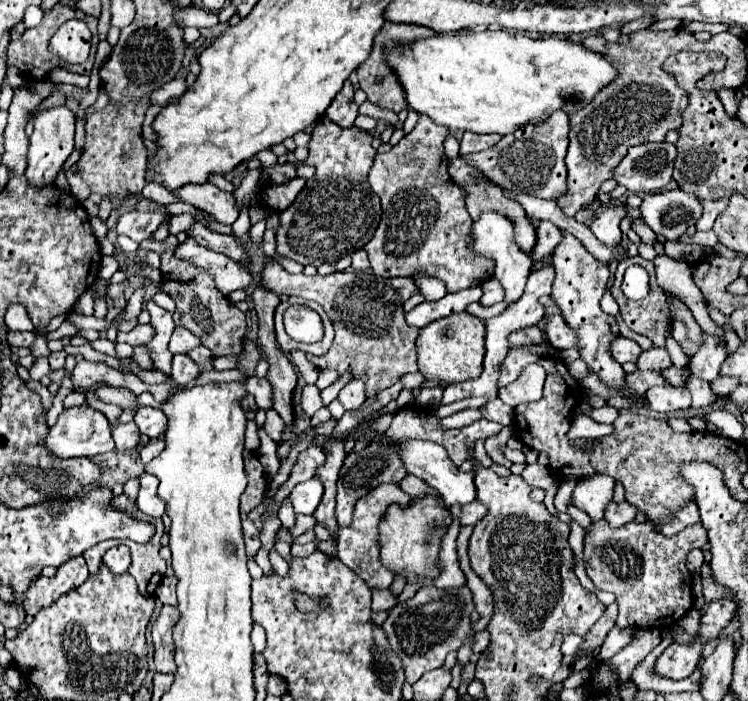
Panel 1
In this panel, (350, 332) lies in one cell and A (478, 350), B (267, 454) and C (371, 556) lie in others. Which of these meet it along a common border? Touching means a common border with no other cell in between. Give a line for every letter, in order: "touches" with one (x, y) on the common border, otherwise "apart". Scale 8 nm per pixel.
A: touches (416, 350)
B: apart
C: apart

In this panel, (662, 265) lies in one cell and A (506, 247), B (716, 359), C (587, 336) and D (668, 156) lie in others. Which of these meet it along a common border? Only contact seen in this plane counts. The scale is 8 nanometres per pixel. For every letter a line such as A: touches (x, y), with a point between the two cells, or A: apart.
A: apart
B: touches (711, 334)
C: apart
D: apart

